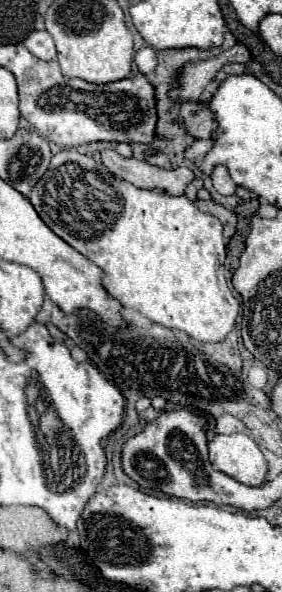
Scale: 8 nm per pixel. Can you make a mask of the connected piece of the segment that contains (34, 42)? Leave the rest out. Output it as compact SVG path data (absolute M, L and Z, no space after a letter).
M31 32L25 40L23 40L23 46L37 58L41 60L55 60L57 58L57 52L55 52L55 44L53 44L53 38L49 32Z

